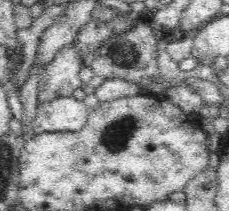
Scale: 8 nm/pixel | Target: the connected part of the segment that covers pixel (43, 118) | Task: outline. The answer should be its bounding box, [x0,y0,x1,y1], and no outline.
[33,96,91,133]

